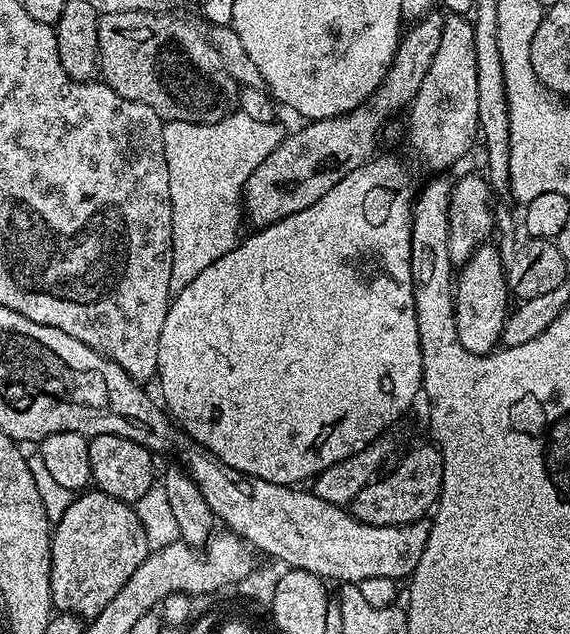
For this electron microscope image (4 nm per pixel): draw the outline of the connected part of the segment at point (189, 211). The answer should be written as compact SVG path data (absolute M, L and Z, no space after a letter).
M230 112L218 122L165 122L163 144L165 145L167 172L171 184L171 240L173 241L170 295L175 296L179 292L183 292L183 288L187 288L187 284L191 284L191 280L195 280L195 276L199 276L199 272L206 270L210 264L215 264L215 260L219 260L219 256L227 256L227 252L231 252L237 246L239 235L242 233L240 230L241 222L243 226L243 191L247 180L251 176L251 172L255 172L255 168L259 168L259 164L263 164L263 160L267 160L267 156L271 156L271 152L275 152L275 148L285 139L287 133L286 127L277 125L276 121L255 120L253 117L240 112Z

